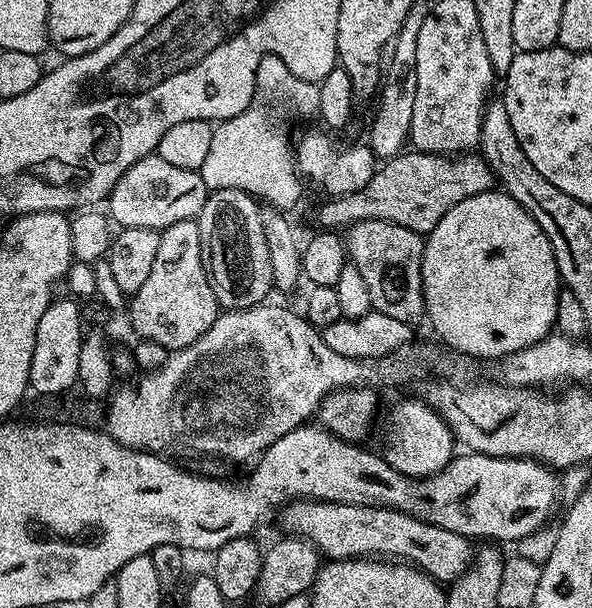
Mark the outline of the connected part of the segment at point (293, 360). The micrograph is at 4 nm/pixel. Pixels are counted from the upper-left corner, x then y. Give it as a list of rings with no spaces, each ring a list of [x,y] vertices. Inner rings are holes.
[[[264,302],[246,308],[245,310],[223,310],[220,311],[217,322],[213,322],[213,326],[209,326],[209,330],[205,330],[205,334],[201,334],[201,338],[197,338],[197,342],[193,342],[189,346],[172,351],[168,355],[167,361],[163,363],[153,373],[144,375],[143,381],[136,388],[120,387],[118,391],[110,397],[107,408],[107,425],[105,431],[117,443],[125,448],[133,448],[140,452],[153,452],[156,454],[171,454],[167,452],[188,452],[191,456],[220,456],[223,460],[251,460],[263,453],[273,442],[277,442],[277,438],[281,438],[285,434],[289,434],[293,429],[300,427],[312,419],[316,415],[320,404],[324,398],[331,392],[336,392],[344,388],[357,388],[360,386],[370,386],[372,389],[379,390],[382,384],[399,384],[410,378],[413,370],[419,370],[420,377],[435,378],[443,374],[451,374],[447,372],[459,372],[463,368],[464,361],[459,358],[453,359],[452,353],[447,350],[441,350],[438,343],[418,344],[412,342],[401,346],[395,352],[389,352],[383,355],[380,360],[354,360],[353,358],[341,357],[336,351],[331,350],[323,341],[323,334],[320,329],[315,328],[307,321],[306,315],[290,312],[287,308],[282,308],[279,304],[271,304],[272,302]]]

